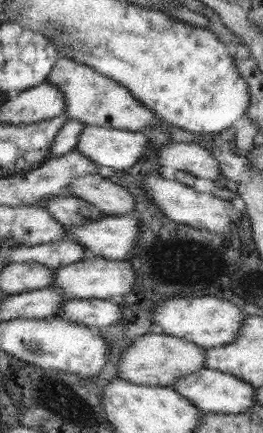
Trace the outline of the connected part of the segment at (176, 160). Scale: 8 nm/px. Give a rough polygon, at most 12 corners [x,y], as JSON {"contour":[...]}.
{"contour":[[166,141],[160,167],[214,182],[223,177],[219,160],[196,141]]}

